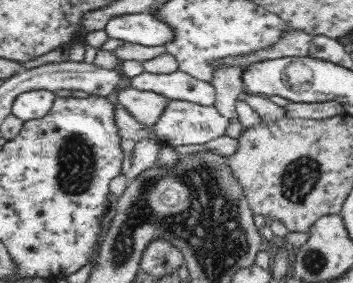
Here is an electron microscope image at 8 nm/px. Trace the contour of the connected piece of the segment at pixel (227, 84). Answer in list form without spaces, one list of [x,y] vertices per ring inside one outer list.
[[[240,66],[222,67],[213,72],[211,84],[215,87],[213,107],[221,116],[229,120],[225,136],[238,140],[245,133],[245,128],[238,118],[236,101],[244,94]]]

